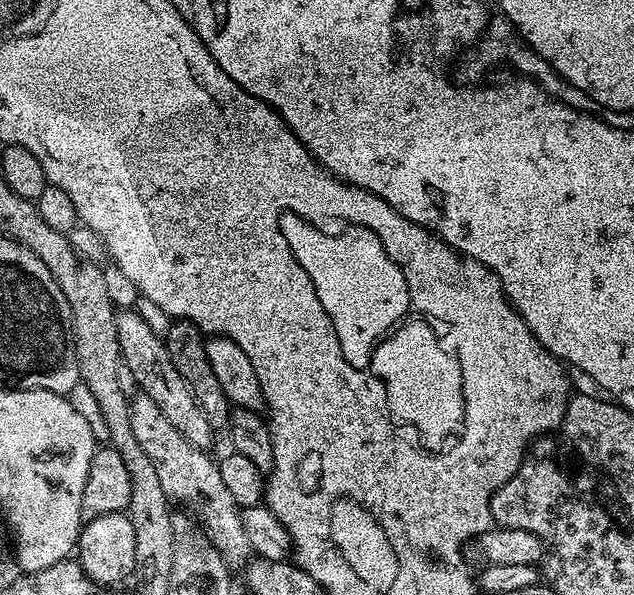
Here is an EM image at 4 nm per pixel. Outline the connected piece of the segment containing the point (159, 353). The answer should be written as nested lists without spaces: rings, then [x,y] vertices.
[[[133,311],[116,312],[115,333],[119,333],[119,349],[121,359],[127,363],[132,370],[132,376],[139,388],[140,394],[151,397],[155,405],[159,405],[163,417],[191,441],[200,451],[208,452],[209,446],[213,443],[215,428],[207,422],[207,417],[199,409],[199,404],[195,402],[195,397],[191,397],[191,389],[187,389],[187,381],[179,377],[179,369],[171,365],[171,353],[167,353],[167,345],[164,338],[144,319],[141,315],[136,315]]]

